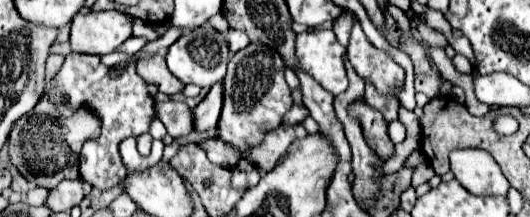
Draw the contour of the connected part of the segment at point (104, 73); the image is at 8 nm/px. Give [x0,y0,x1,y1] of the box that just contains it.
[49,53,155,189]

